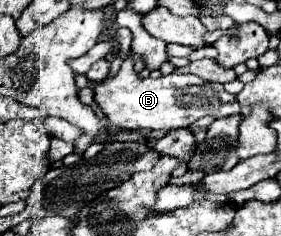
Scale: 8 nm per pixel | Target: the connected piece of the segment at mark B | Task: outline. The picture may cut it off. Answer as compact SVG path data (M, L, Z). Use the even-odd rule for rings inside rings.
M126 59L118 71L116 77L104 81L94 89L94 99L102 107L104 115L110 119L112 125L120 129L130 131L168 131L168 129L180 129L190 127L200 117L212 115L214 119L240 115L240 107L234 95L226 93L220 83L208 83L194 75L180 75L172 73L166 77L146 77L140 79L134 71L134 61Z

